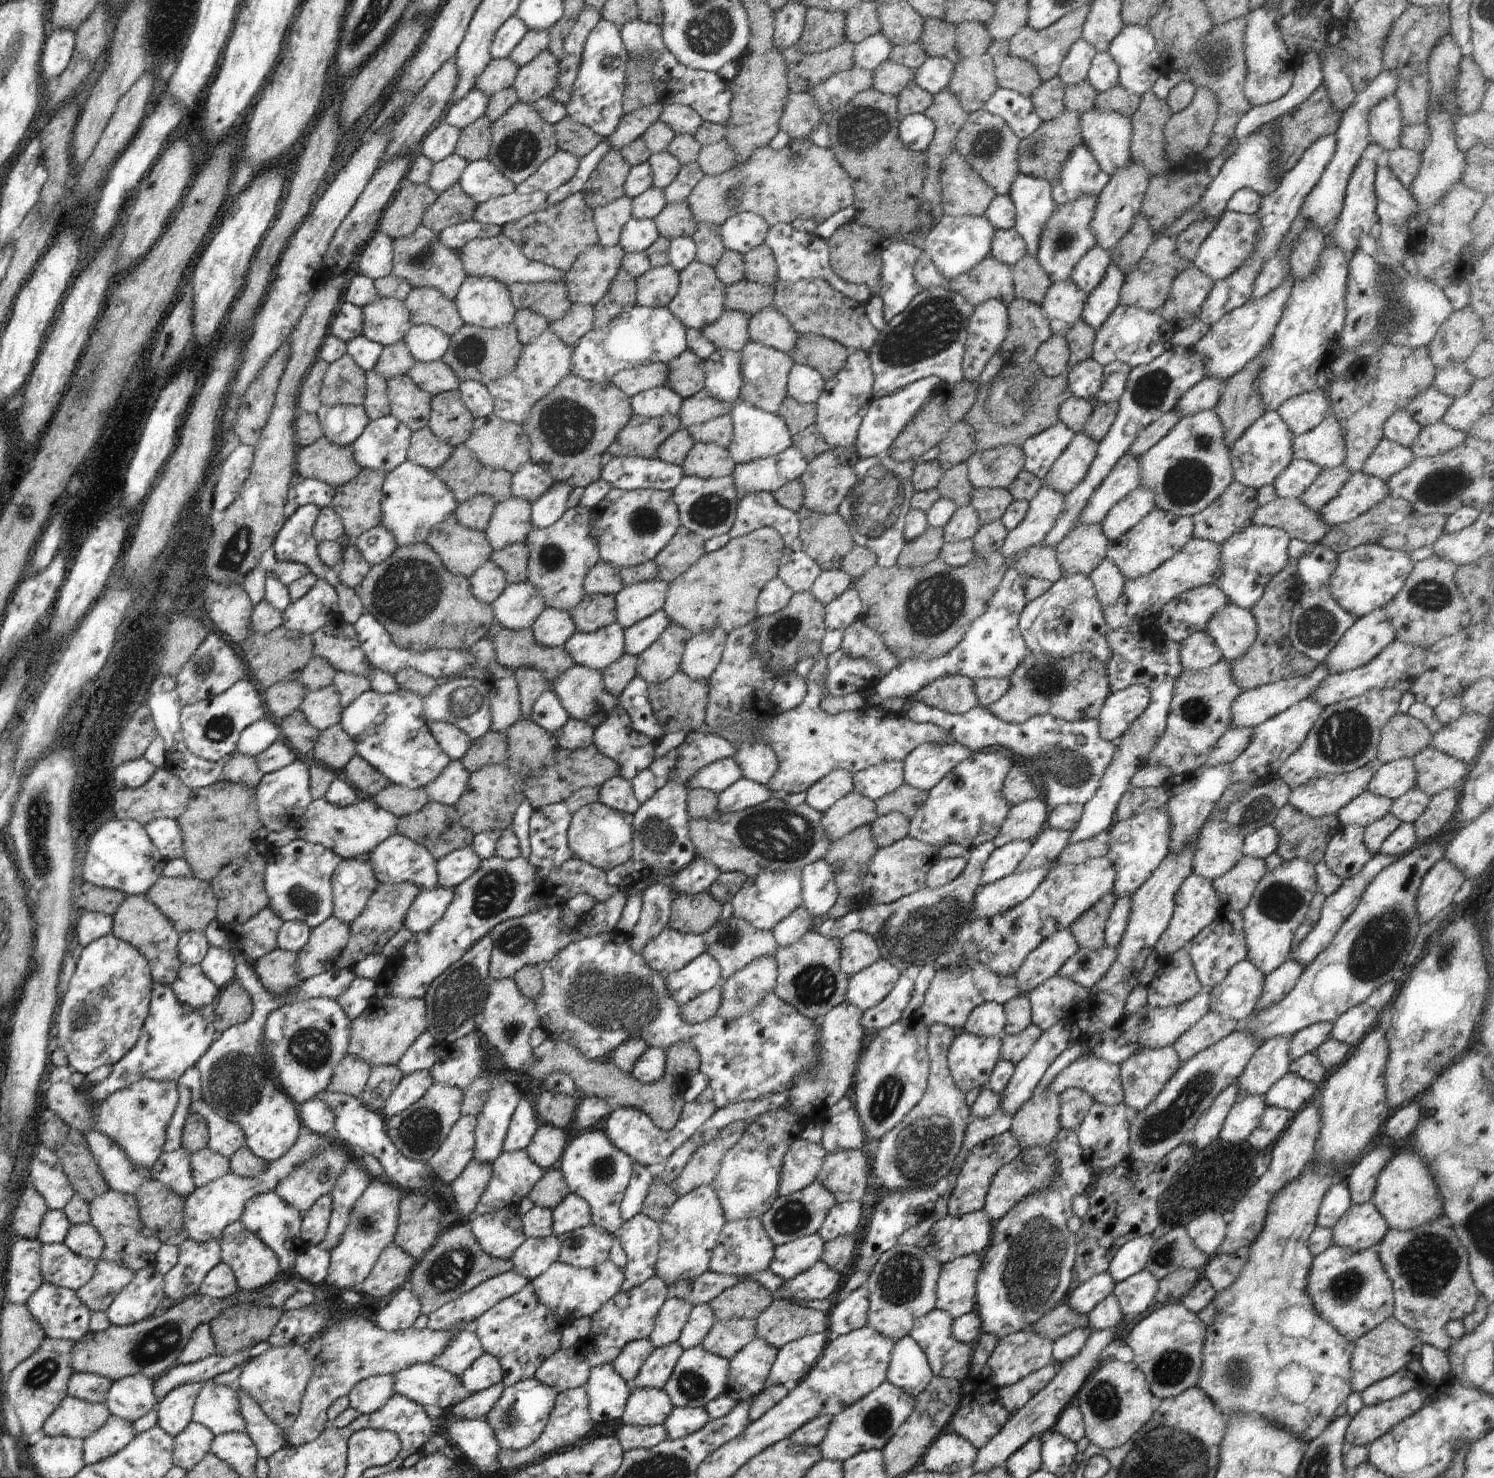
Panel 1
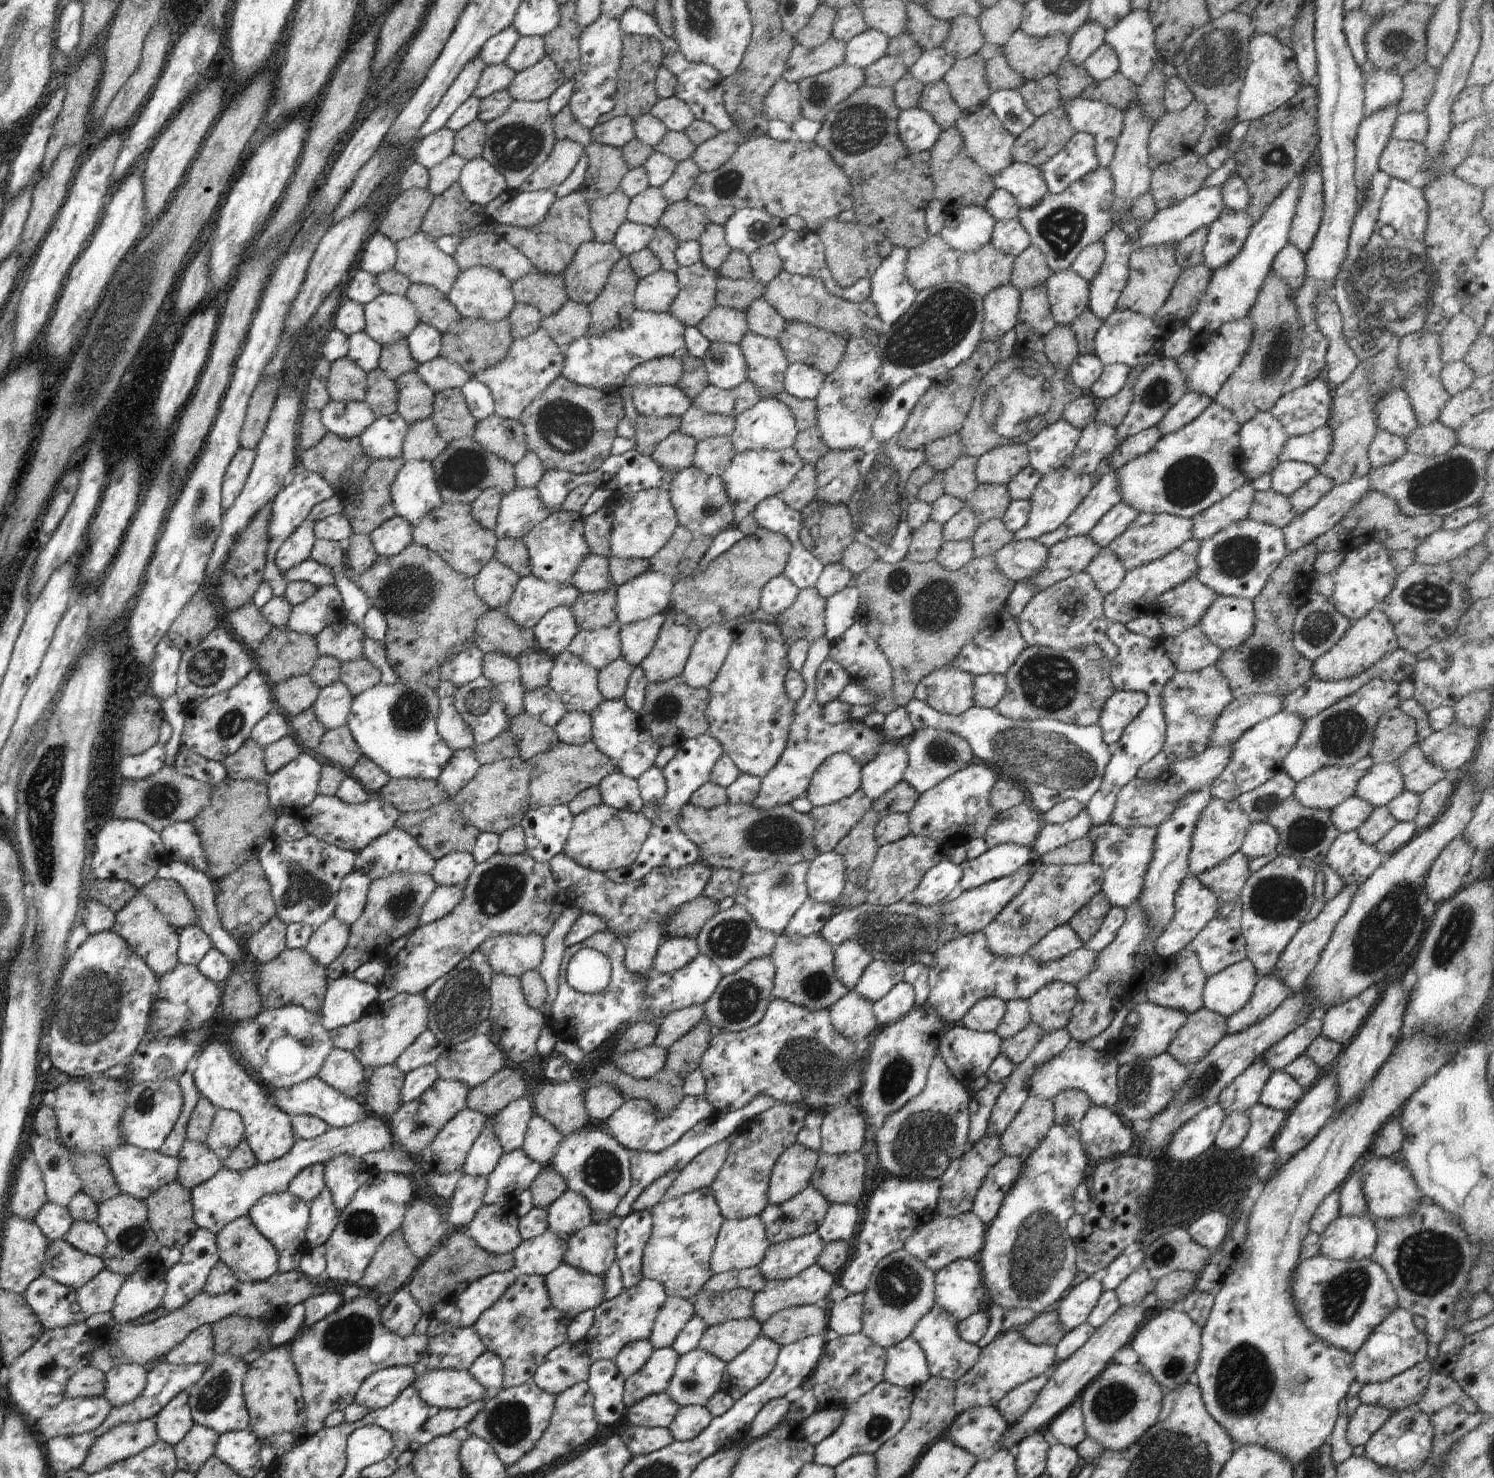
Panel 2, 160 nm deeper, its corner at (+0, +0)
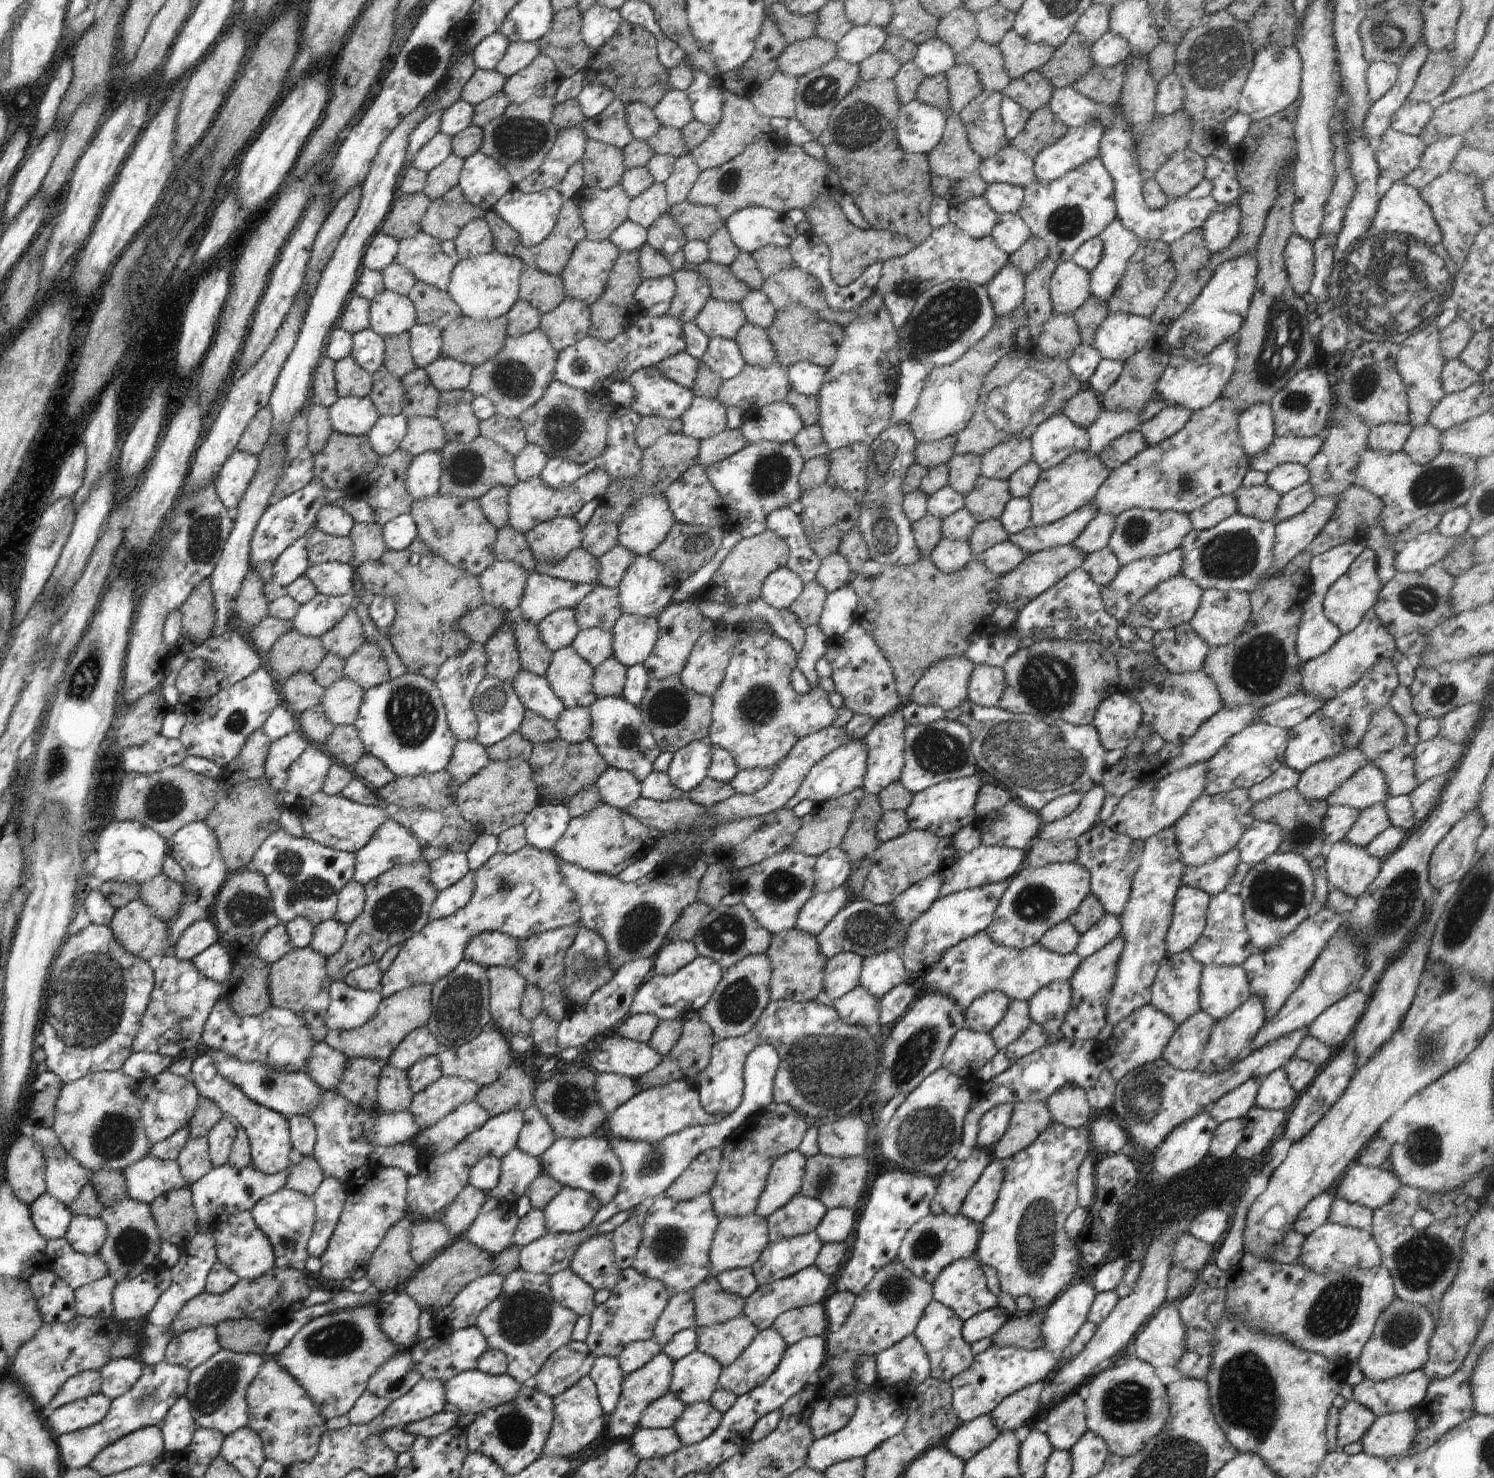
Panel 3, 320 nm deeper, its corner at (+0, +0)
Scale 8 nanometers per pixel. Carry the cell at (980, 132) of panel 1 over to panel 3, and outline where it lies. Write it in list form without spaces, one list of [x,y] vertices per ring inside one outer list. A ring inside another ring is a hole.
[[[984,88],[959,114],[967,130],[970,148],[982,159],[996,155],[1001,148],[1010,144],[1001,121],[1002,97],[1001,92]]]

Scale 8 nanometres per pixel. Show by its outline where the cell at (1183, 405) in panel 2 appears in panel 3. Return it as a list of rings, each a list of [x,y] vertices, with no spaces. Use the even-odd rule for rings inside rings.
[[[1174,405],[1158,411],[1154,417],[1141,424],[1139,430],[1148,446],[1154,446],[1179,430],[1182,430],[1191,417],[1191,410]]]

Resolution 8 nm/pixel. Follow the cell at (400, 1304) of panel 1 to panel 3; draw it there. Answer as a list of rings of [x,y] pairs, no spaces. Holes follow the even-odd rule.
[[[407,1293],[396,1295],[384,1312],[379,1315],[379,1327],[400,1348],[410,1350],[417,1342],[420,1307]]]

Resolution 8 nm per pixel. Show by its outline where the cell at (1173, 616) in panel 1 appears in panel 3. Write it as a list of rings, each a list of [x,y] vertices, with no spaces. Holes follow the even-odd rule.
[[[1182,573],[1177,574],[1163,583],[1157,584],[1152,591],[1144,595],[1128,611],[1121,623],[1129,626],[1132,630],[1148,627],[1154,632],[1189,623],[1198,610],[1202,593],[1203,588],[1200,588],[1200,585],[1197,585]]]

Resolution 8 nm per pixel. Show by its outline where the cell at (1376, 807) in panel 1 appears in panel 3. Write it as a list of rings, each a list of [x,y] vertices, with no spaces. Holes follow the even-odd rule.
[[[1344,805],[1329,806],[1324,815],[1322,832],[1324,844],[1328,847],[1344,841],[1346,834],[1356,822],[1360,810]]]

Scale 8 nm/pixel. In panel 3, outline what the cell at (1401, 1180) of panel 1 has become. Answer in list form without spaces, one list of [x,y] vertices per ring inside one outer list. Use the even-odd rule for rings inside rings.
[[[1350,1164],[1340,1176],[1335,1199],[1344,1199],[1372,1210],[1389,1203],[1397,1195],[1399,1178],[1384,1165],[1369,1167]]]

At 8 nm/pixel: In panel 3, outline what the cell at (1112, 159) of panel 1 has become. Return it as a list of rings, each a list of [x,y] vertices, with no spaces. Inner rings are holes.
[[[1071,86],[1055,88],[1047,105],[1068,129],[1095,120],[1102,123],[1105,130],[1115,115],[1112,107],[1086,98]]]

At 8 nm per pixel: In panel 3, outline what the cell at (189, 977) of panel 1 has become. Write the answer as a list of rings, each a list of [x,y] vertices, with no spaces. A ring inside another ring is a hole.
[[[163,956],[155,970],[154,988],[134,1037],[132,1052],[176,1058],[182,1052],[195,1051],[203,1035],[203,1026],[222,994],[222,984],[204,976],[192,961]]]

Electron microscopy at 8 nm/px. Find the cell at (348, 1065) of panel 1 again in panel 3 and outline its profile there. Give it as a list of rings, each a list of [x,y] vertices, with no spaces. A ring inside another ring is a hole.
[[[320,1041],[313,1046],[310,1058],[305,1060],[305,1067],[300,1071],[304,1071],[322,1089],[337,1092],[347,1060],[345,1054]]]

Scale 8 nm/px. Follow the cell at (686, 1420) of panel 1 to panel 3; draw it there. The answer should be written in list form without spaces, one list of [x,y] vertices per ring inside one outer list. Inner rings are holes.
[[[702,1401],[686,1405],[673,1428],[684,1445],[693,1445],[710,1436],[718,1428],[722,1417],[723,1414],[710,1401]]]

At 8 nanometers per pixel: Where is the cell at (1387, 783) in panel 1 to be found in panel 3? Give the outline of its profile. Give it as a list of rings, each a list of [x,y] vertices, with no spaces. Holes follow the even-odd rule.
[[[1368,764],[1339,784],[1325,801],[1328,807],[1344,805],[1361,811],[1388,797],[1384,773]]]

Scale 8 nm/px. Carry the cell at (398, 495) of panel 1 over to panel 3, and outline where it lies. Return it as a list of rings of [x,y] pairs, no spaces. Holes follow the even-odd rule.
[[[428,451],[413,458],[407,472],[406,486],[413,502],[439,492],[443,469],[442,451]]]

